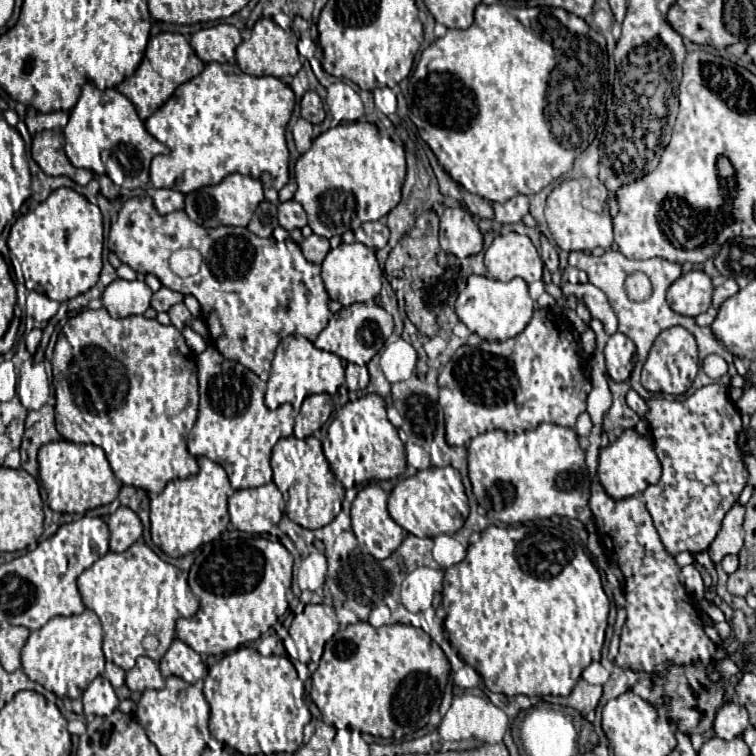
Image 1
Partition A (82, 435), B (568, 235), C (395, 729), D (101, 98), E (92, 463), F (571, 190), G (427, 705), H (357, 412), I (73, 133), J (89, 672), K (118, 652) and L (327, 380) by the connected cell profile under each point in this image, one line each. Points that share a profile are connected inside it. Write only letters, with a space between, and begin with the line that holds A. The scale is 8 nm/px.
A
B F
C G
D I
E
H
J
K
L

